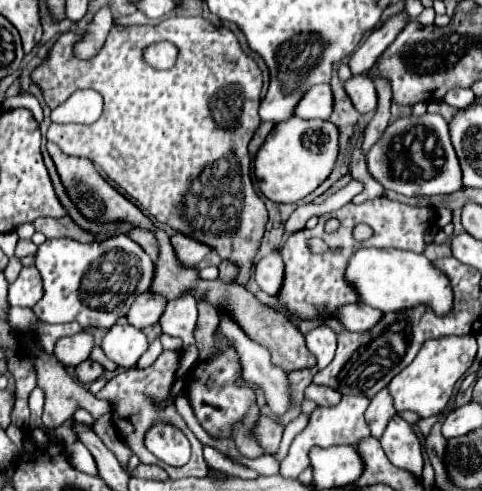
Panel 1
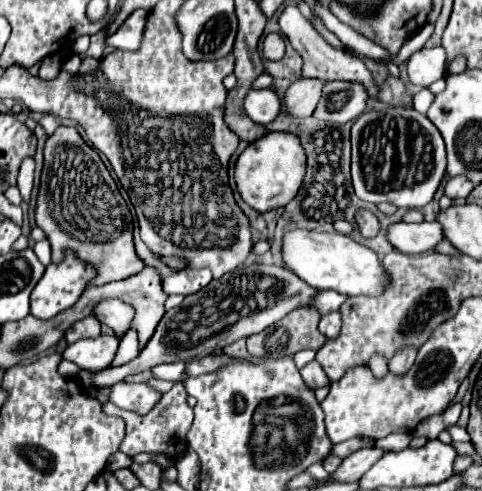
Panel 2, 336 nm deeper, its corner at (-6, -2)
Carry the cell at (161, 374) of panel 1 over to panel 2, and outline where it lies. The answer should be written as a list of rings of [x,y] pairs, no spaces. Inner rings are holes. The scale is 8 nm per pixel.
[[[175,383],[175,387],[165,393],[161,397],[161,401],[155,405],[155,409],[147,415],[135,415],[133,411],[125,411],[125,409],[119,409],[115,407],[113,403],[105,403],[103,405],[103,411],[107,415],[117,415],[125,421],[125,437],[123,437],[123,443],[119,447],[119,451],[123,451],[125,455],[133,457],[137,453],[165,453],[169,457],[179,457],[187,443],[185,443],[185,435],[191,427],[191,421],[193,421],[193,409],[187,405],[187,391],[181,383]]]

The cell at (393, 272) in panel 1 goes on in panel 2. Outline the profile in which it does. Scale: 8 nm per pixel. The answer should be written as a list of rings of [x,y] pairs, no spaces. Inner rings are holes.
[[[293,229],[283,235],[283,263],[295,275],[299,275],[311,287],[321,291],[333,289],[345,295],[381,295],[389,283],[389,277],[377,259],[375,251],[353,241],[349,235],[341,233],[319,233],[307,229]]]

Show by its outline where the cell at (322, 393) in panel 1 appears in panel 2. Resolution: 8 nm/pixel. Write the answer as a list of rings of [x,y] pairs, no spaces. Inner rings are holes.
[[[317,361],[307,363],[307,365],[301,369],[301,377],[303,377],[303,381],[307,383],[307,387],[311,387],[311,389],[319,389],[319,387],[331,383],[329,377],[325,375],[325,371],[319,367]]]

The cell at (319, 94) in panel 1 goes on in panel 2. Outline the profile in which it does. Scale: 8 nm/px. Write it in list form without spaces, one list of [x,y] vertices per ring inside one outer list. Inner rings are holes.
[[[251,89],[245,95],[245,103],[243,103],[243,111],[247,113],[247,117],[251,117],[251,121],[267,125],[271,123],[279,113],[279,97],[275,91],[271,89]]]

